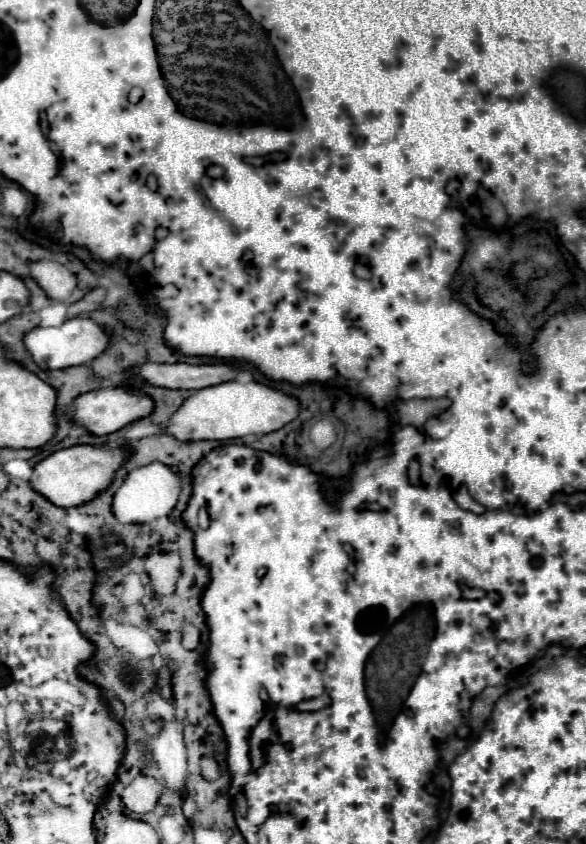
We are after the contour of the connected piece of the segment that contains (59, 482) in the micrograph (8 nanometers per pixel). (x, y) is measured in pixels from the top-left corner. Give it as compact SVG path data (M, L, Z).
M72 446L66 450L58 450L34 466L28 484L54 506L74 508L84 502L90 502L90 498L98 496L110 486L110 478L114 476L114 470L118 470L118 466L126 462L126 454L128 450L118 446Z

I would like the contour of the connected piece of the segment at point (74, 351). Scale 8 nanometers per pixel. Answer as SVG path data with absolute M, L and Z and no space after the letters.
M76 316L72 320L66 320L60 326L38 326L24 334L24 346L30 352L30 358L34 364L42 370L62 370L70 366L88 364L96 356L100 356L108 344L110 344L110 332L106 332L102 326L98 326L94 320L86 316Z

